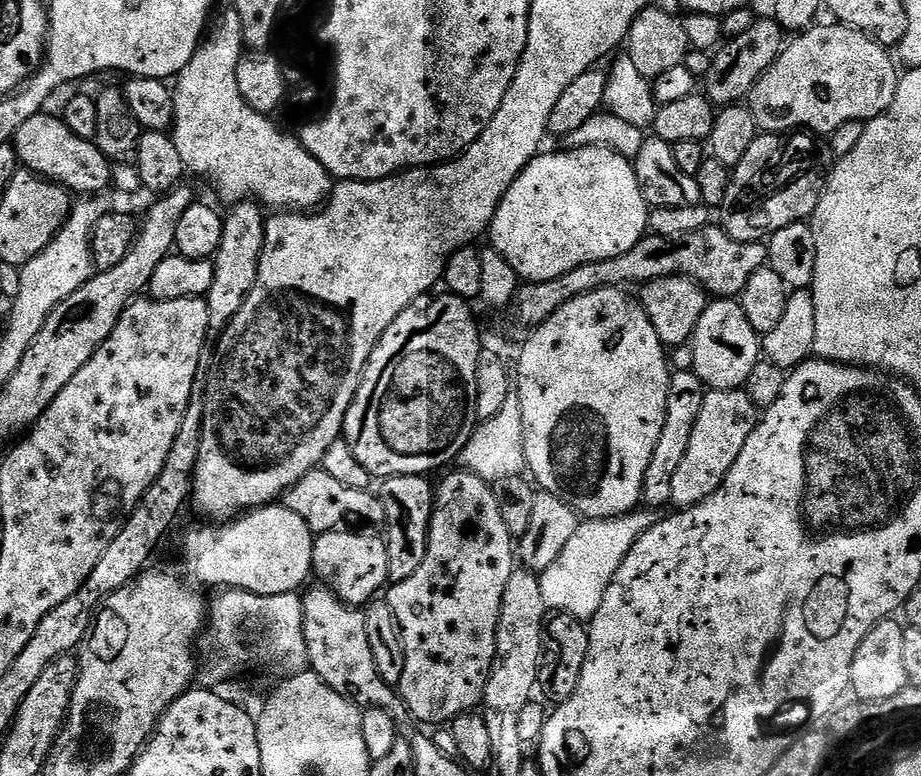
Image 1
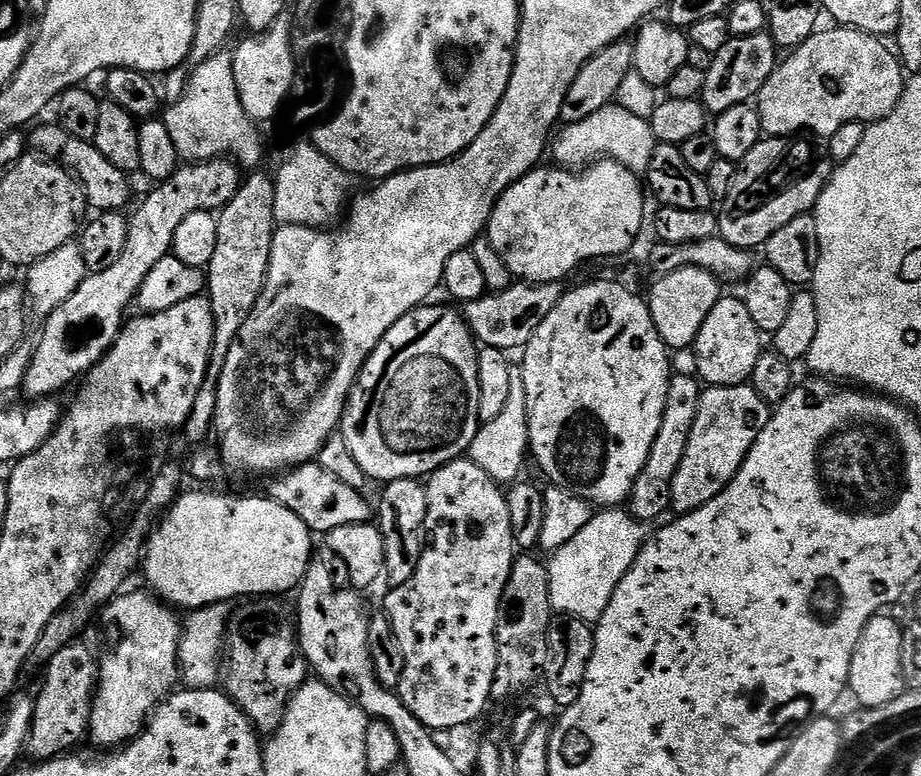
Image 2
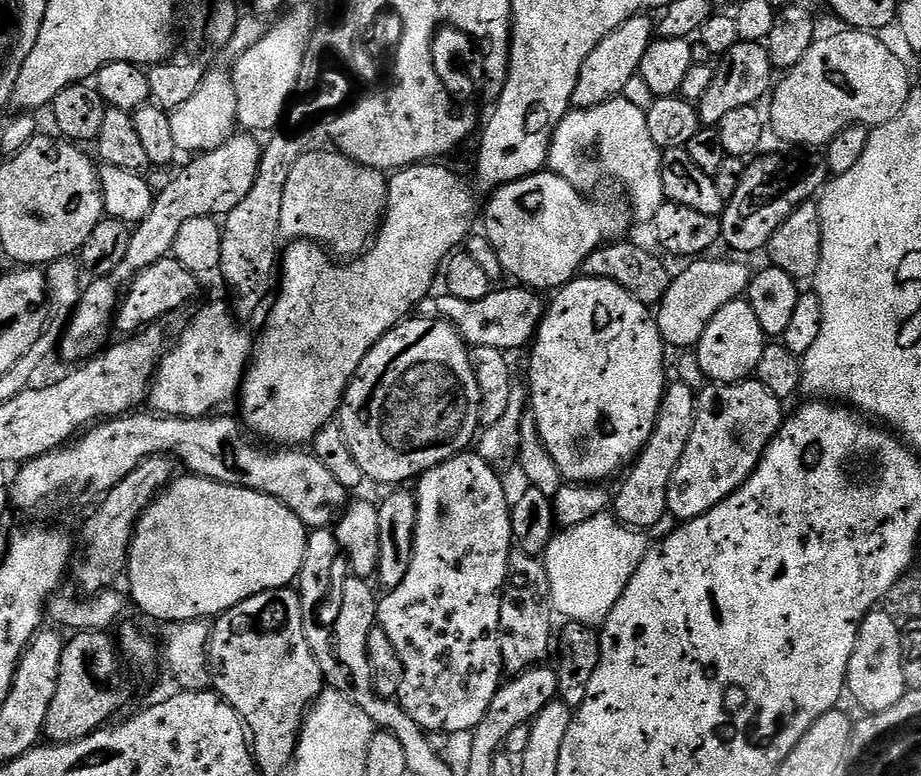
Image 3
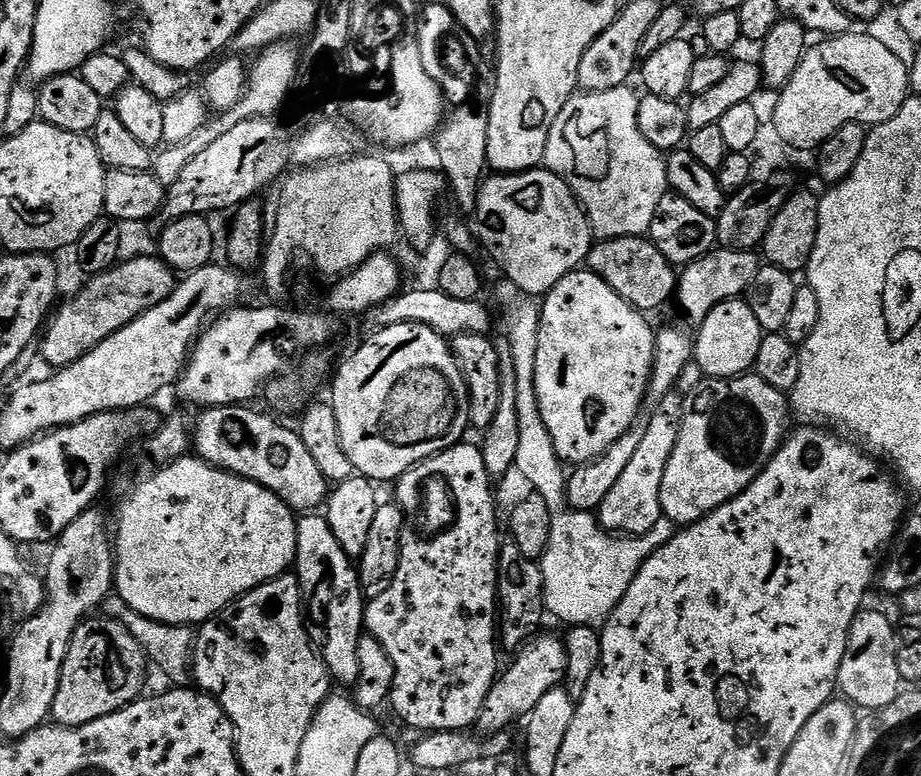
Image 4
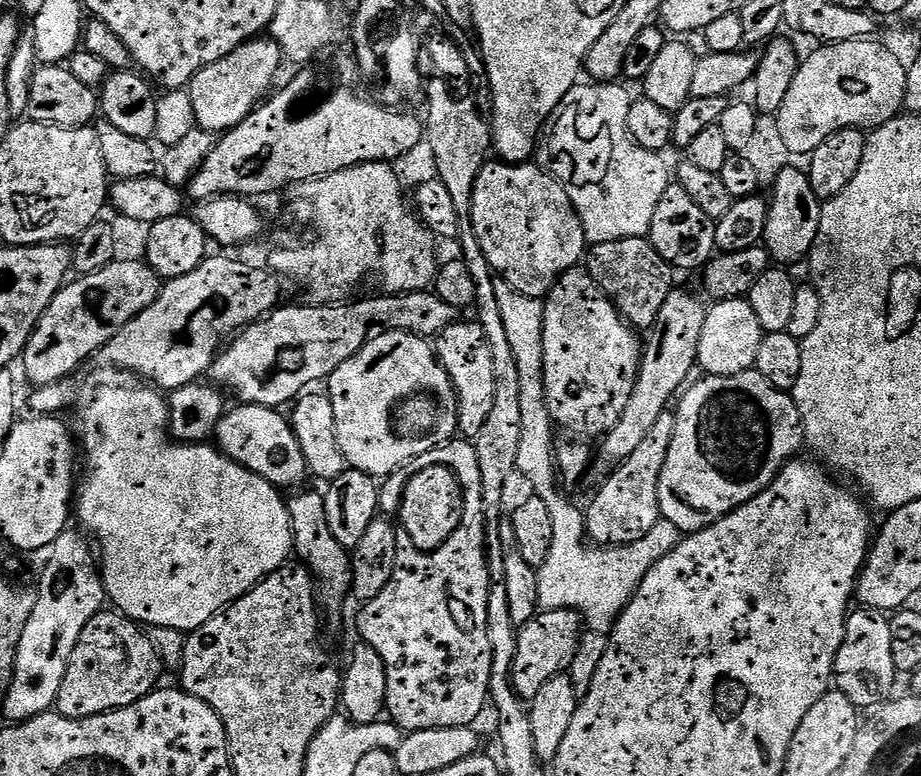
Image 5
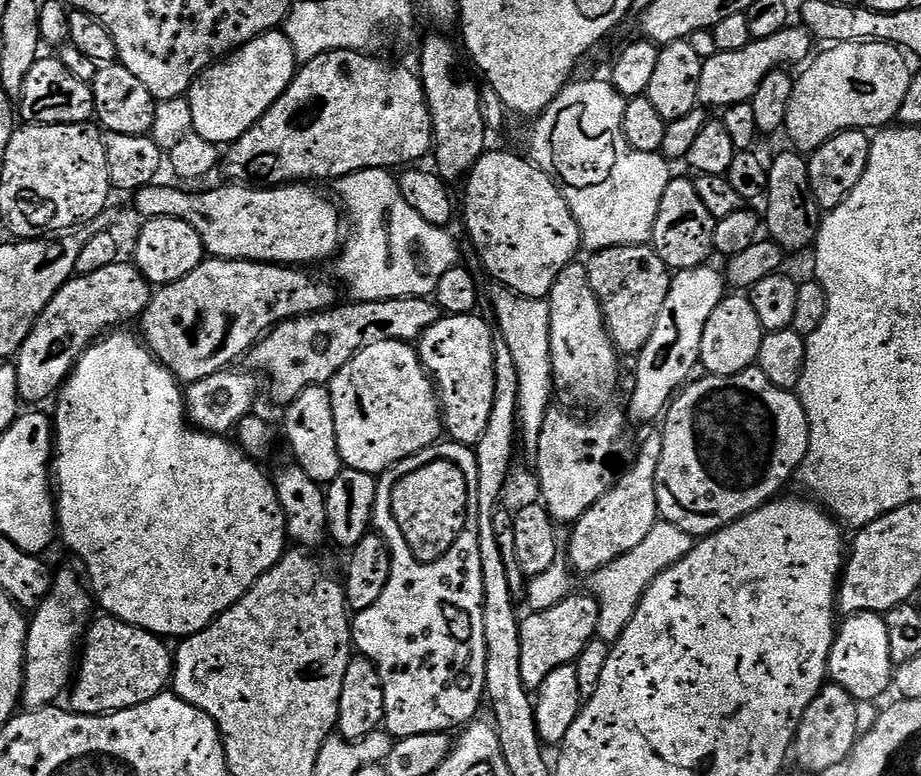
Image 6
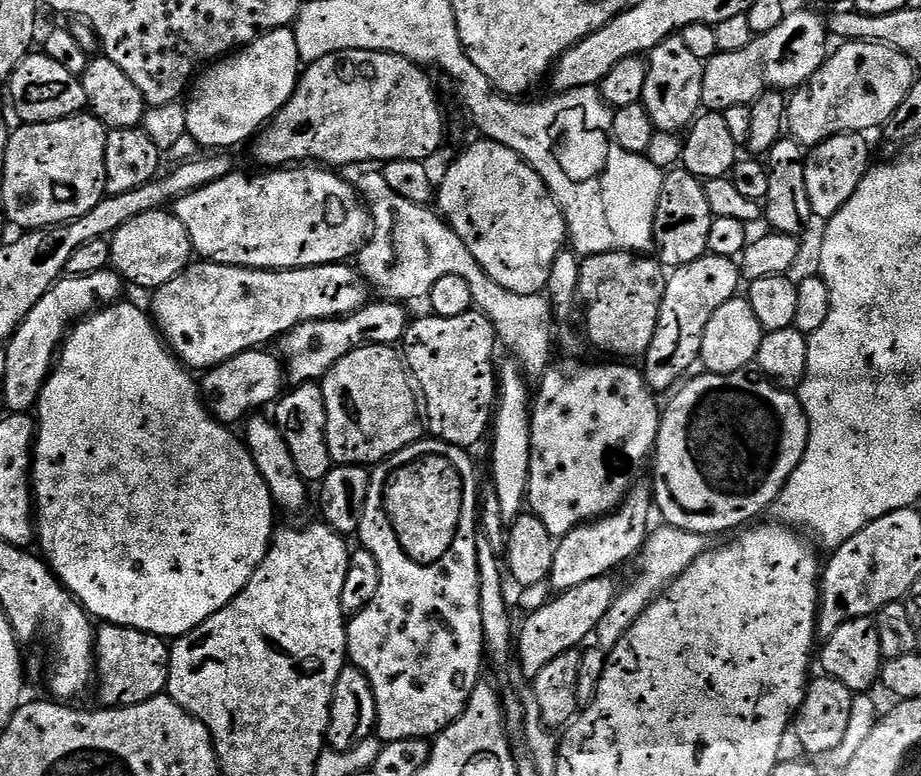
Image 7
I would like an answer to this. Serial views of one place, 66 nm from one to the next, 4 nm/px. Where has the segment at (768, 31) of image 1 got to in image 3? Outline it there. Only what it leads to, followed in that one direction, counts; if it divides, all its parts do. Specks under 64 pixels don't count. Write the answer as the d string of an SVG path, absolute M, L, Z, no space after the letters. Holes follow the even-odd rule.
M741 42L719 57L712 73L710 90L702 94L698 101L700 122L704 126L719 126L722 118L742 106L759 105L760 99L767 97L774 88L774 69L767 47L760 42Z

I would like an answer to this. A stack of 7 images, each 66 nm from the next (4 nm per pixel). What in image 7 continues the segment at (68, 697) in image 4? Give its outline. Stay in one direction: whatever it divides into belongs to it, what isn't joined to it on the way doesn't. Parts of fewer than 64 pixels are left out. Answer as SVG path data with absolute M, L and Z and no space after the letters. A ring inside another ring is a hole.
M104 624L95 629L96 633L96 679L94 692L100 695L104 708L129 708L146 702L155 696L165 695L168 687L169 645L161 637L117 624Z

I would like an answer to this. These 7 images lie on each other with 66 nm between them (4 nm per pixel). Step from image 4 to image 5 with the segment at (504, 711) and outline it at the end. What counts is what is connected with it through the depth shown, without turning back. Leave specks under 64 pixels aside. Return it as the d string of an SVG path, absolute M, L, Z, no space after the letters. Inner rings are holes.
M563 608L537 611L533 620L523 624L516 637L516 653L510 673L512 689L521 700L531 702L550 678L561 675L571 665L581 632L580 617Z

